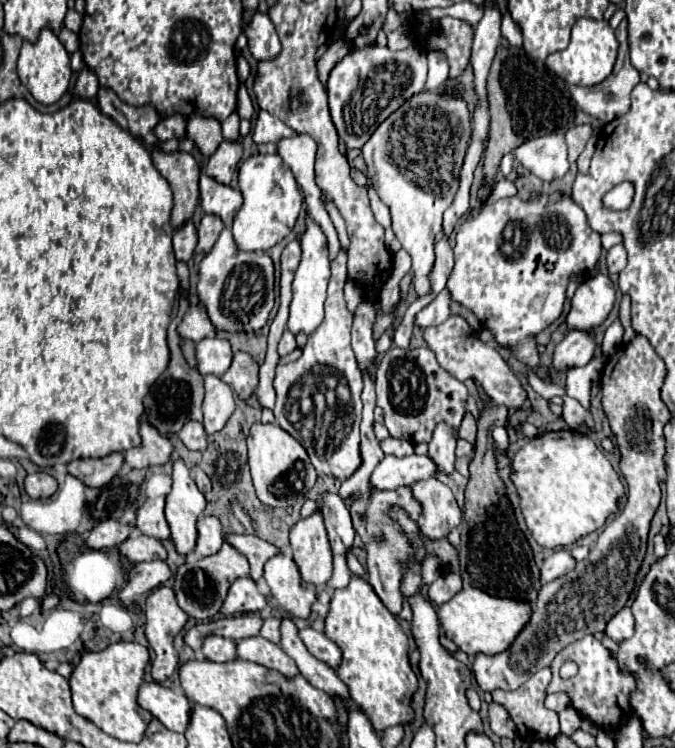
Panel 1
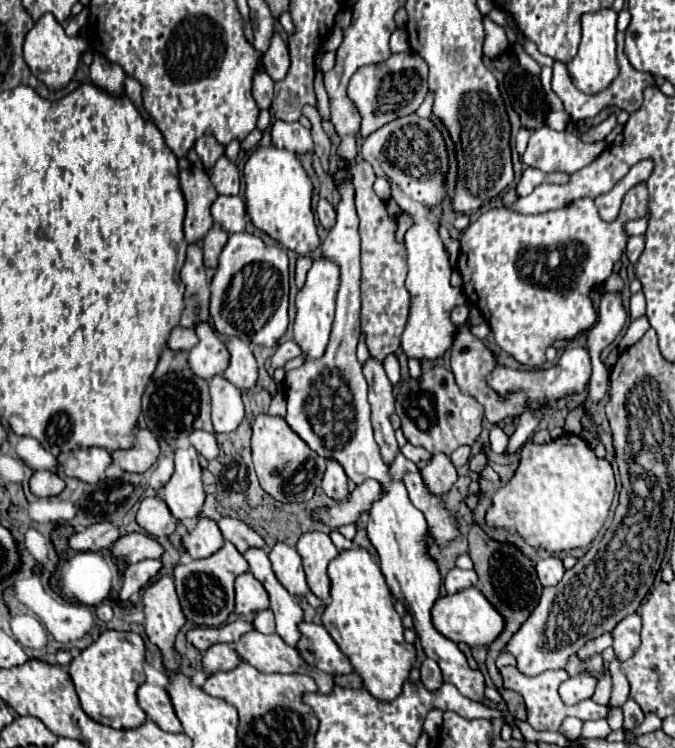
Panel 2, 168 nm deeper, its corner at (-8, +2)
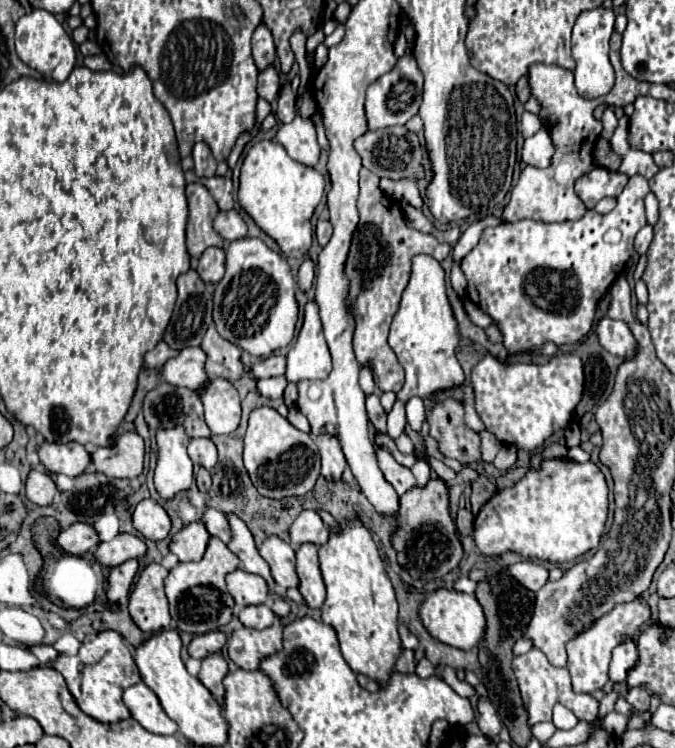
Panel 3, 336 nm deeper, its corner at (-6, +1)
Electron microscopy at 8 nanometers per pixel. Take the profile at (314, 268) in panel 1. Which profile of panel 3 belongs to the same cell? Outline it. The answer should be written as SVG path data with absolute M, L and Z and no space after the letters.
M308 302L302 330L292 342L286 356L286 378L294 384L300 380L322 380L330 374L330 368L330 352L322 336L318 306L314 302Z

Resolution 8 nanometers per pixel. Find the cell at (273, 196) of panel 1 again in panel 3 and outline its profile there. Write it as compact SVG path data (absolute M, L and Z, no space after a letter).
M276 140L256 142L244 156L240 168L238 202L250 218L278 242L290 258L304 258L312 244L312 214L324 196L326 180L320 172L292 160Z

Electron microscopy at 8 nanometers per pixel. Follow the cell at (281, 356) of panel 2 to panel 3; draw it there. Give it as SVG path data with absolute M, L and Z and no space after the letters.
M268 356L268 358L260 360L258 364L250 366L250 370L248 370L248 374L250 374L254 380L282 376L284 372L286 372L286 358L284 358L284 356Z

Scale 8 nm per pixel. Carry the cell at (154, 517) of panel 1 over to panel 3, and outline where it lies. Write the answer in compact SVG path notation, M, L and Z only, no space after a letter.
M146 498L136 506L132 514L132 524L146 540L154 542L164 540L170 532L170 518L166 510L152 498Z

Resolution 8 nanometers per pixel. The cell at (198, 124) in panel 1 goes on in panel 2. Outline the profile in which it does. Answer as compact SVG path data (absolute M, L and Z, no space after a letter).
M202 135L200 139L196 139L194 149L206 169L210 169L216 163L216 159L220 159L220 155L224 155L224 145L218 143L214 135Z

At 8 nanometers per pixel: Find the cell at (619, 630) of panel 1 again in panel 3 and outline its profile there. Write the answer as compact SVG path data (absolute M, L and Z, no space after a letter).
M626 640L626 644L620 644L612 652L612 662L610 662L610 680L612 682L624 682L628 676L628 670L634 668L638 662L638 650L634 640Z

